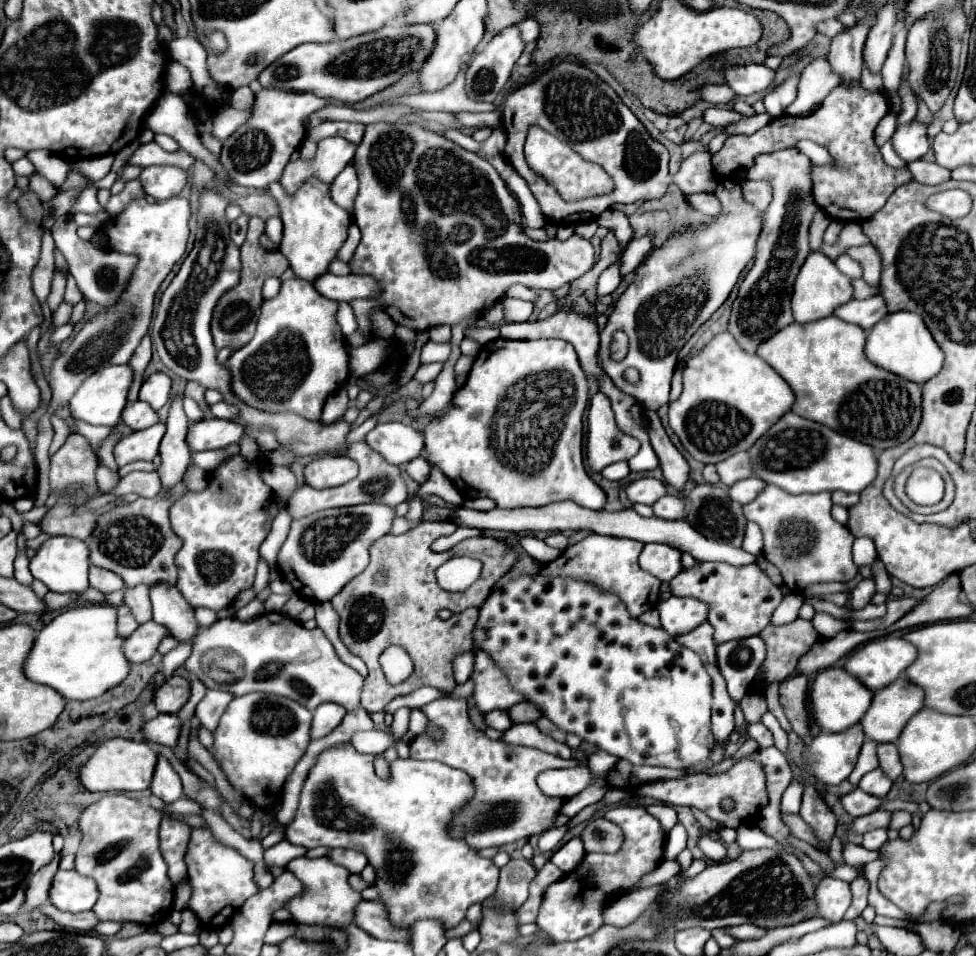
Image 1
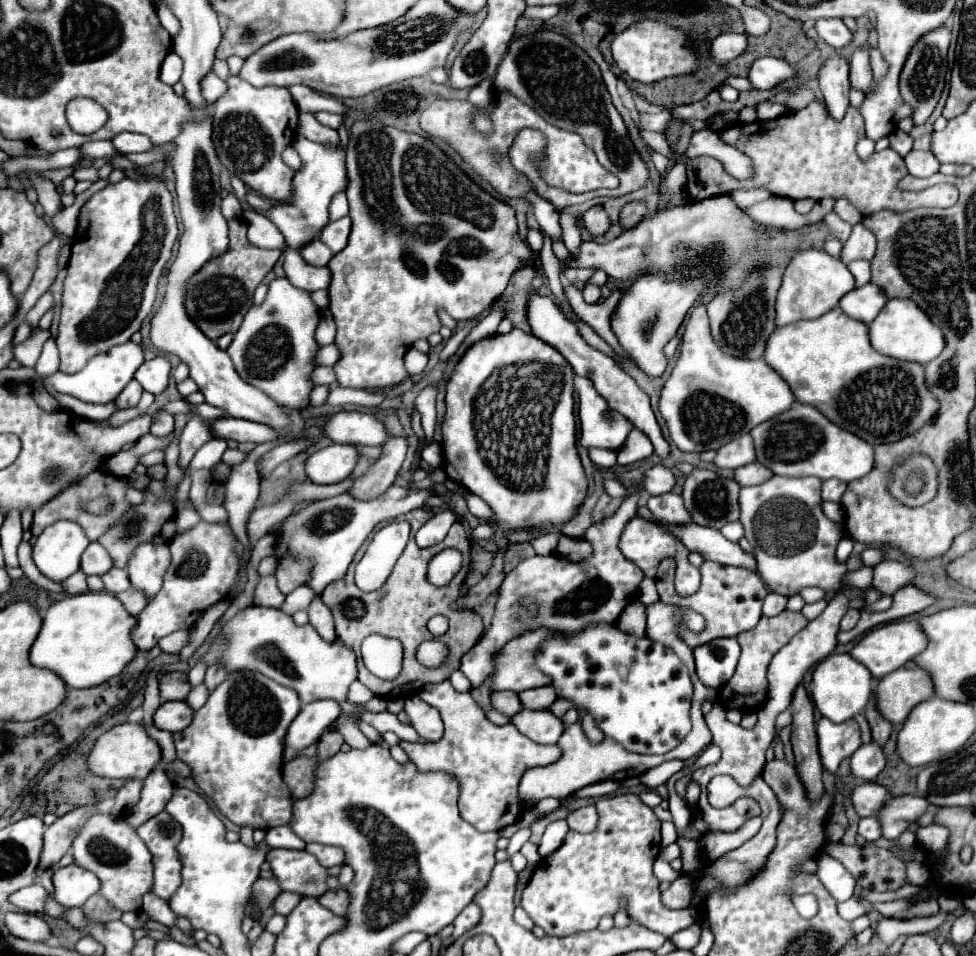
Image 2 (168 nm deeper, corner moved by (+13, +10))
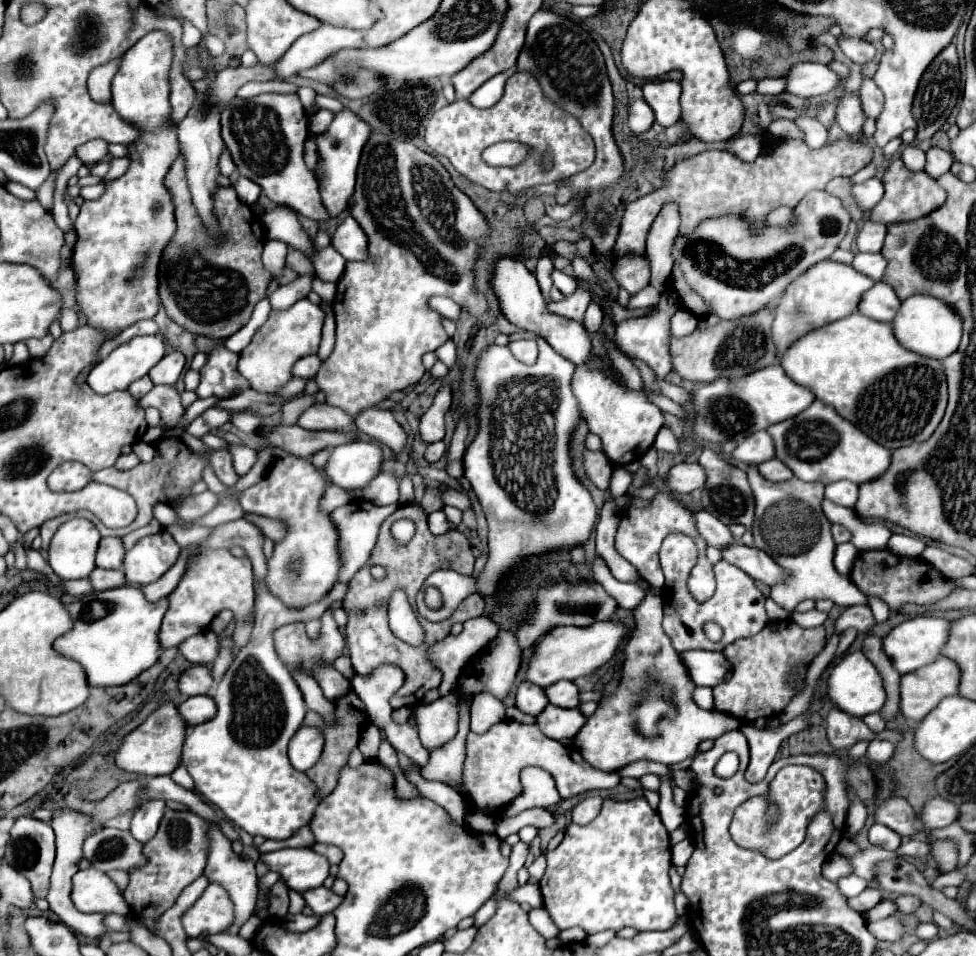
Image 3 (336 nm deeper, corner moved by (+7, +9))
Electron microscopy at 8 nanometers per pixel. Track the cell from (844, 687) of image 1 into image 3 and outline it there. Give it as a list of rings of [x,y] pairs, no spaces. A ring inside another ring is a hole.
[[[849,652],[835,664],[835,668],[827,678],[827,698],[841,712],[847,712],[849,716],[855,718],[863,718],[867,714],[881,710],[881,706],[885,704],[885,690],[881,676],[877,674],[875,666],[867,660],[867,656],[863,652],[853,652],[853,654]]]

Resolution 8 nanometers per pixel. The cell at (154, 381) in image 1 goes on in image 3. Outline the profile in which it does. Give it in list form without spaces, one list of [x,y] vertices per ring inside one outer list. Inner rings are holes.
[[[171,352],[167,356],[161,358],[161,362],[157,362],[157,366],[153,366],[149,370],[149,378],[153,384],[165,384],[165,386],[173,386],[185,366],[185,356],[181,352]]]

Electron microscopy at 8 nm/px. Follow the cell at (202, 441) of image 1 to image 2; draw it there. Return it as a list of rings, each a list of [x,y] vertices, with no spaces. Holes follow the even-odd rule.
[[[233,417],[211,421],[211,429],[213,429],[215,437],[233,439],[239,443],[243,443],[243,441],[269,443],[279,437],[279,433],[275,433],[275,429],[271,429],[269,425],[259,425],[255,421],[243,421],[243,419],[233,419]]]

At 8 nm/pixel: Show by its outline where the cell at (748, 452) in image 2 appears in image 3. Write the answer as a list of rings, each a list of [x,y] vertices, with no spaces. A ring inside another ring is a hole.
[[[759,430],[757,434],[751,434],[743,442],[737,444],[737,448],[731,452],[731,458],[745,464],[761,464],[765,460],[773,458],[773,440],[765,430]]]

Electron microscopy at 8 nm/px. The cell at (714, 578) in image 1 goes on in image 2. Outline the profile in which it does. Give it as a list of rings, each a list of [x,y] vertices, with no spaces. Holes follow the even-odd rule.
[[[669,557],[669,559],[663,559],[659,563],[659,571],[657,571],[657,577],[655,577],[659,601],[665,603],[665,605],[675,605],[675,607],[681,607],[681,609],[691,609],[695,613],[701,613],[707,621],[707,627],[705,627],[703,633],[693,633],[685,625],[679,625],[679,629],[677,629],[679,639],[683,639],[689,647],[699,647],[699,645],[705,645],[713,639],[737,637],[739,633],[749,631],[759,623],[761,605],[763,605],[761,601],[767,595],[767,587],[757,573],[747,571],[743,567],[727,567],[727,565],[721,565],[721,563],[715,563],[715,561],[705,561],[701,565],[701,575],[703,575],[701,589],[691,597],[681,597],[673,587],[675,559]]]

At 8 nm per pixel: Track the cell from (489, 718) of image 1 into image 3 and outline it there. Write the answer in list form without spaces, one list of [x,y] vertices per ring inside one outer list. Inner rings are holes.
[[[523,682],[523,684],[517,688],[515,706],[517,706],[521,712],[531,714],[531,716],[537,716],[547,704],[549,704],[549,700],[545,698],[545,690],[541,690],[539,686],[533,686],[533,684],[529,684],[529,682]]]

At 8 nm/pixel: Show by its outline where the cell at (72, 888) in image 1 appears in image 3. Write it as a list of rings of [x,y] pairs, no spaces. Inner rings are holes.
[[[89,866],[87,870],[79,870],[73,876],[71,900],[75,908],[81,912],[107,910],[105,914],[117,912],[123,916],[129,912],[129,906],[123,900],[115,882],[107,874],[95,870],[93,866]]]

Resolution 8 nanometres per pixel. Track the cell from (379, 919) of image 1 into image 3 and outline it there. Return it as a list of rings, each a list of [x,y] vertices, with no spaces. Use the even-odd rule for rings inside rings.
[[[321,886],[317,890],[309,890],[303,894],[307,906],[317,914],[317,916],[323,916],[323,914],[329,914],[333,912],[341,902],[343,902],[343,896],[335,894],[333,890]]]

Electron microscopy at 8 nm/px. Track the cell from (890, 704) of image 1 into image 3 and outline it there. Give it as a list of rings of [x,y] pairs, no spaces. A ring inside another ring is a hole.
[[[939,656],[935,662],[901,676],[901,714],[921,722],[943,698],[957,694],[957,686],[957,664]]]

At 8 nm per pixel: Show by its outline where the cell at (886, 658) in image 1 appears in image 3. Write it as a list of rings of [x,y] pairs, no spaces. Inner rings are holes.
[[[915,616],[911,620],[905,620],[899,626],[895,626],[883,638],[883,650],[891,658],[893,668],[899,674],[907,674],[907,672],[913,672],[913,670],[933,662],[941,654],[941,648],[947,642],[947,636],[949,636],[949,622],[947,620],[933,618],[933,616]]]

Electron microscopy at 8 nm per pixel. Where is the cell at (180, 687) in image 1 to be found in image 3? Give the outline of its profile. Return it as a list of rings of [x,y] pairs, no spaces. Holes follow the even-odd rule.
[[[191,666],[179,678],[179,692],[183,696],[207,694],[211,686],[213,686],[213,678],[207,666]]]

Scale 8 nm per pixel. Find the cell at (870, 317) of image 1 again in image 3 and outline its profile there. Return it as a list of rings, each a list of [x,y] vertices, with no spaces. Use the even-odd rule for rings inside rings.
[[[877,282],[871,290],[867,290],[861,296],[857,304],[857,312],[879,322],[891,322],[899,304],[901,300],[893,292],[893,288],[887,286],[885,282]]]

